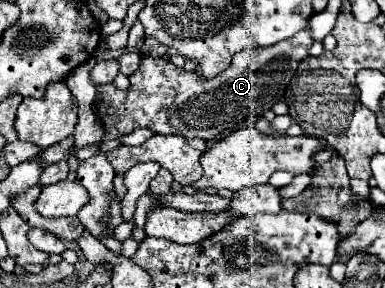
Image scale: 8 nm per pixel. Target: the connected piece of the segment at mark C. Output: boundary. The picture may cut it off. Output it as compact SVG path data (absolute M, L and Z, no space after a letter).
M305 26L287 42L277 42L267 48L241 50L235 54L231 66L211 80L199 80L195 74L187 74L187 70L177 68L165 58L143 56L137 72L129 76L131 92L119 92L112 87L113 83L97 88L95 108L105 128L105 140L117 138L119 134L131 134L137 128L149 128L155 134L177 134L209 142L261 118L283 98L299 62L309 56L313 46L311 34L311 28Z

